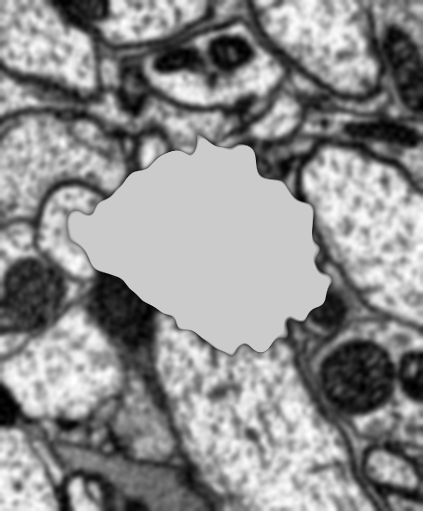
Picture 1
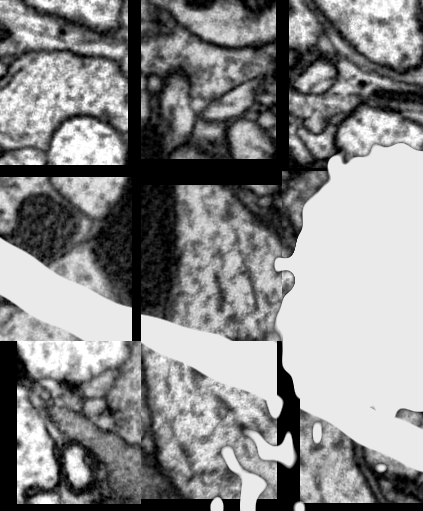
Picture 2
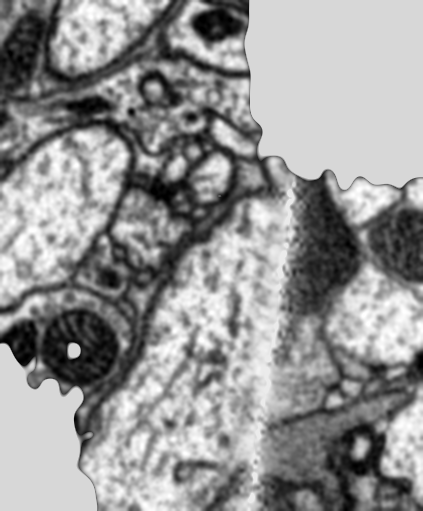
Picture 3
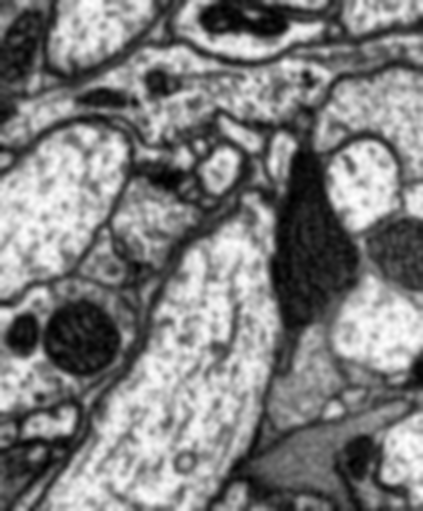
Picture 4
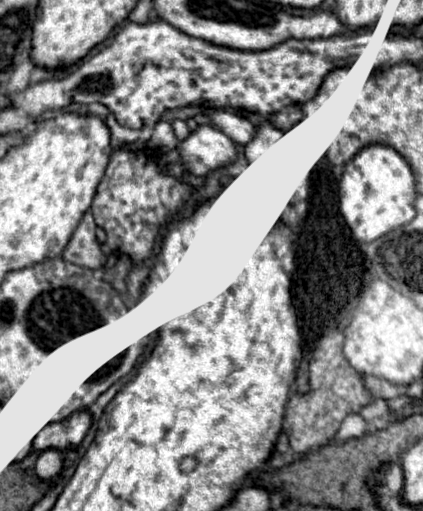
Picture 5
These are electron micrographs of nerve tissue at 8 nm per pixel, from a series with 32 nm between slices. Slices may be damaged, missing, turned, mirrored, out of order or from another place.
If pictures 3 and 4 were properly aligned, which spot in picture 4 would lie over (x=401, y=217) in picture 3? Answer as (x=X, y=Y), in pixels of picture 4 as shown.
(x=399, y=226)

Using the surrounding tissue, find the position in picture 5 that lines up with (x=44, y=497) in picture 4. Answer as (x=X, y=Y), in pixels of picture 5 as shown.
(x=55, y=507)

